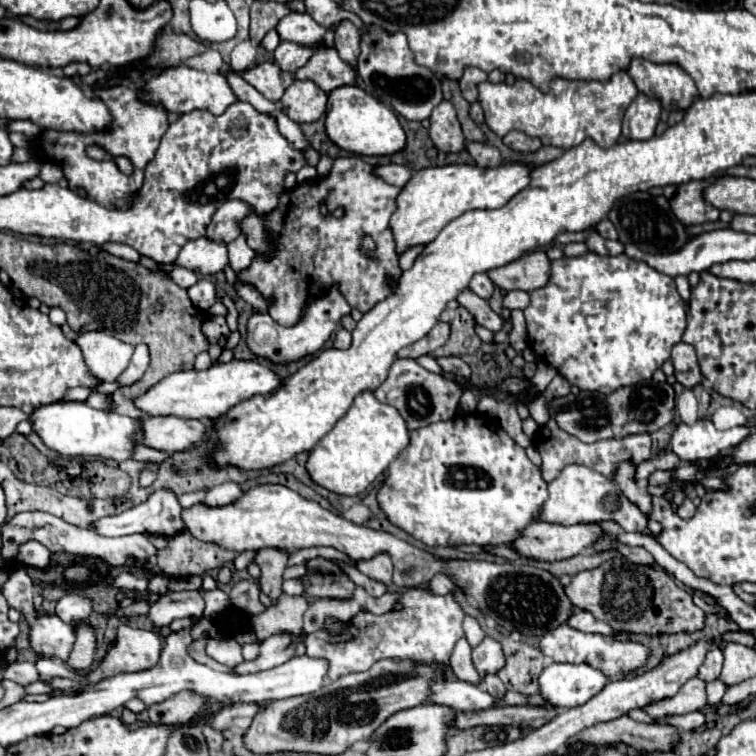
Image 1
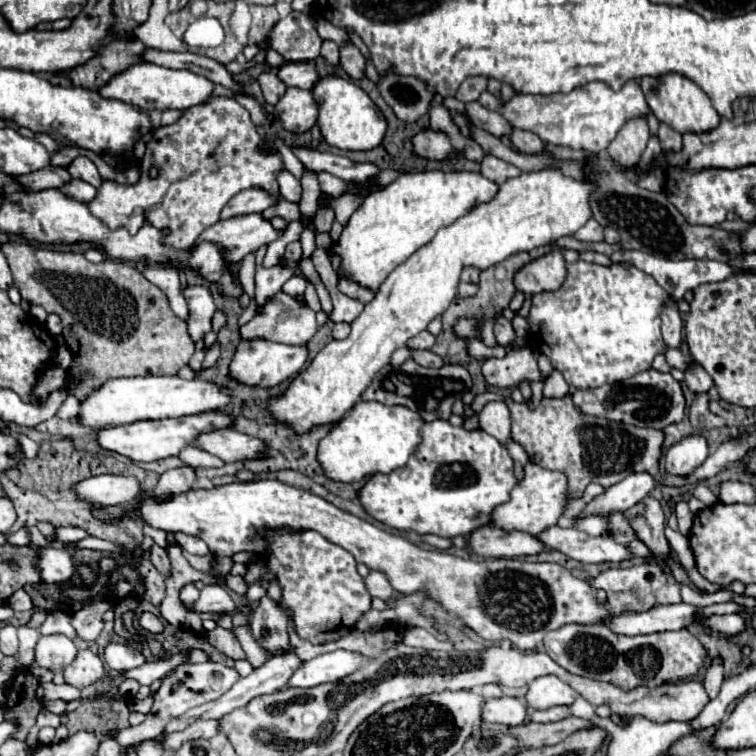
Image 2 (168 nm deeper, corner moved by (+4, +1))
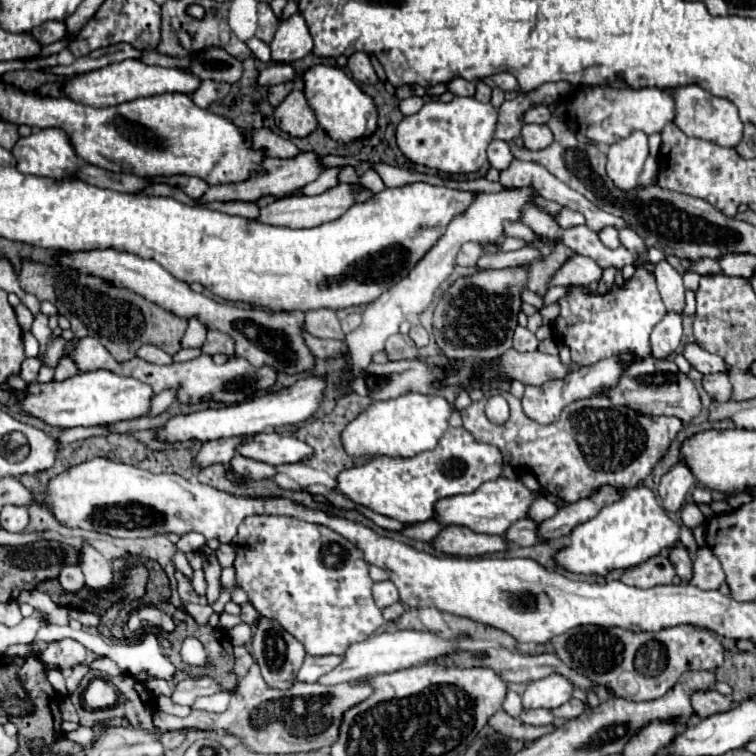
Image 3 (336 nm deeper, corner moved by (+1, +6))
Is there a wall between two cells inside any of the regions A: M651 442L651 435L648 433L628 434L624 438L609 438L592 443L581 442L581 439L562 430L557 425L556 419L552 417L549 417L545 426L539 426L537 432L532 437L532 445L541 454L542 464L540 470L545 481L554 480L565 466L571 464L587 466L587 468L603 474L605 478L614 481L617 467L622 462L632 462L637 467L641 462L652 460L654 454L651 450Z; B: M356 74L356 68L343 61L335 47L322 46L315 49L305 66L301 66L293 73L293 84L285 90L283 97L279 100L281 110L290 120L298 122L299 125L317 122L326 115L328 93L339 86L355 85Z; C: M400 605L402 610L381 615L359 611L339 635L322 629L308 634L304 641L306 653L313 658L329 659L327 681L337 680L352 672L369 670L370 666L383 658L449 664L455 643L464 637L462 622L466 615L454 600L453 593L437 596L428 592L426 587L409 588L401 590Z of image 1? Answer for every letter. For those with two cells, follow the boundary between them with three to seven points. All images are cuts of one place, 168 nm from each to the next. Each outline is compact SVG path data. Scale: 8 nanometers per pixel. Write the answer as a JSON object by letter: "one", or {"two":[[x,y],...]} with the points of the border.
{"A":"one","B":{"two":[[294,80],[310,80],[327,93]]},"C":"one"}

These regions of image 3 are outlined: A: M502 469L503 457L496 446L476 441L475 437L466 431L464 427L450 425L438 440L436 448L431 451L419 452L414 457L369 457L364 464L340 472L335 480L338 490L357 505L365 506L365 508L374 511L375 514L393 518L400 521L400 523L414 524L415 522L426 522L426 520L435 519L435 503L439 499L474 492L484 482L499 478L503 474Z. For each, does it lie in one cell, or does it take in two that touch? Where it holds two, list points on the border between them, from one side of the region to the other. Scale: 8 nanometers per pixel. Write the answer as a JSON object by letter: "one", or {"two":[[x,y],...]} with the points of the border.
{"A":"one"}

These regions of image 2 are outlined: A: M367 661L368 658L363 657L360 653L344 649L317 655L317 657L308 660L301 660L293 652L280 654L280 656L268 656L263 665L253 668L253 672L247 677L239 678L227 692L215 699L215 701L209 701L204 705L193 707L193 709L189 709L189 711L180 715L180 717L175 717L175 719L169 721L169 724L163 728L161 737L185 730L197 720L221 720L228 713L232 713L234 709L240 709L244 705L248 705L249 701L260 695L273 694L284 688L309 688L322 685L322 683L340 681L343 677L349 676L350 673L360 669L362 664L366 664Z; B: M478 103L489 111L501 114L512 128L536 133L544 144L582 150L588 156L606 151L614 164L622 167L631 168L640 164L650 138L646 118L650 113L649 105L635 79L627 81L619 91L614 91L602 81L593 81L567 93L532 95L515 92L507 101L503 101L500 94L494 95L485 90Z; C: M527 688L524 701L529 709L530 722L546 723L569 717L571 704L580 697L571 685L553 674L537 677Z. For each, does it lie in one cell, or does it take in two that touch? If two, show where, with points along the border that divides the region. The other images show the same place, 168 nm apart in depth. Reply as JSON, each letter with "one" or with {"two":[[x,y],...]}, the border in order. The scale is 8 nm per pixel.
{"A":{"two":[[302,660],[286,681],[286,687]]},"B":{"two":[[645,116],[640,115],[629,118],[620,127],[606,147],[606,150]]},"C":{"two":[[569,706],[555,705],[549,708],[529,709]]}}

